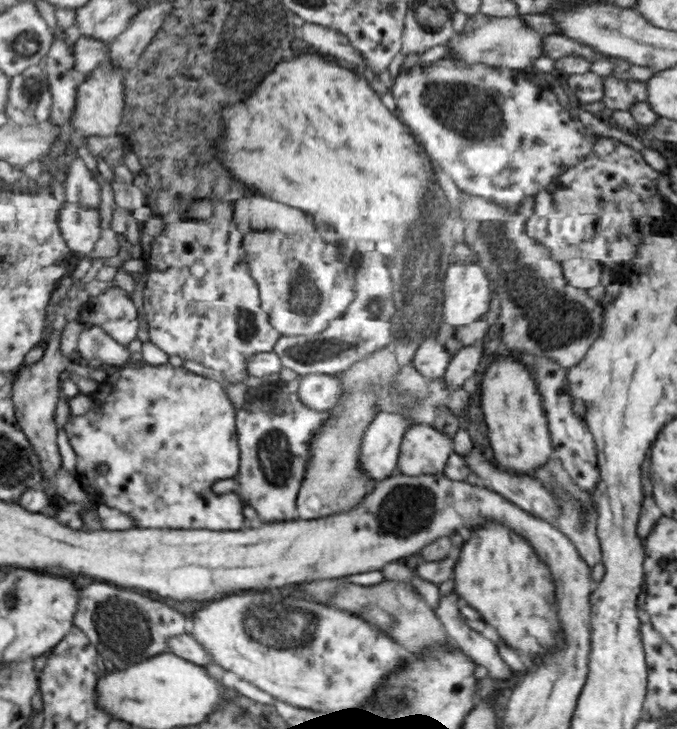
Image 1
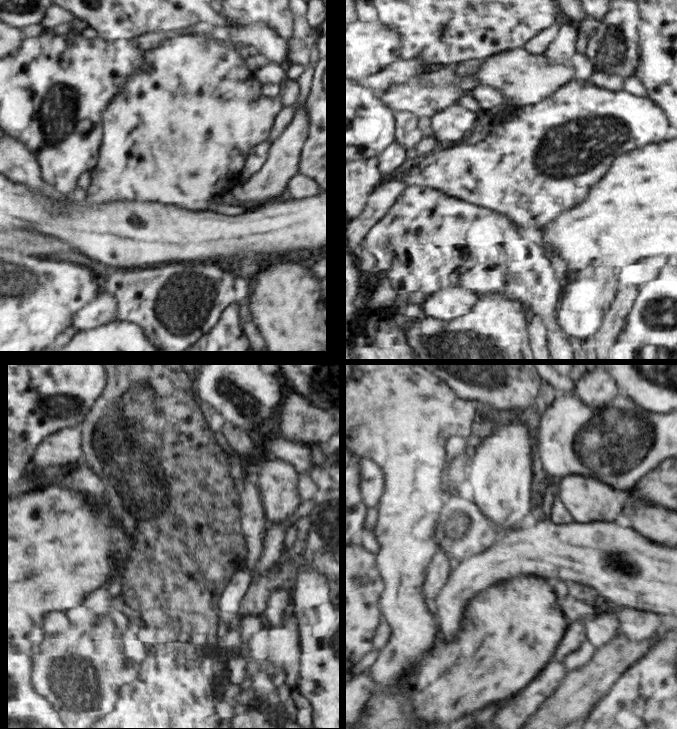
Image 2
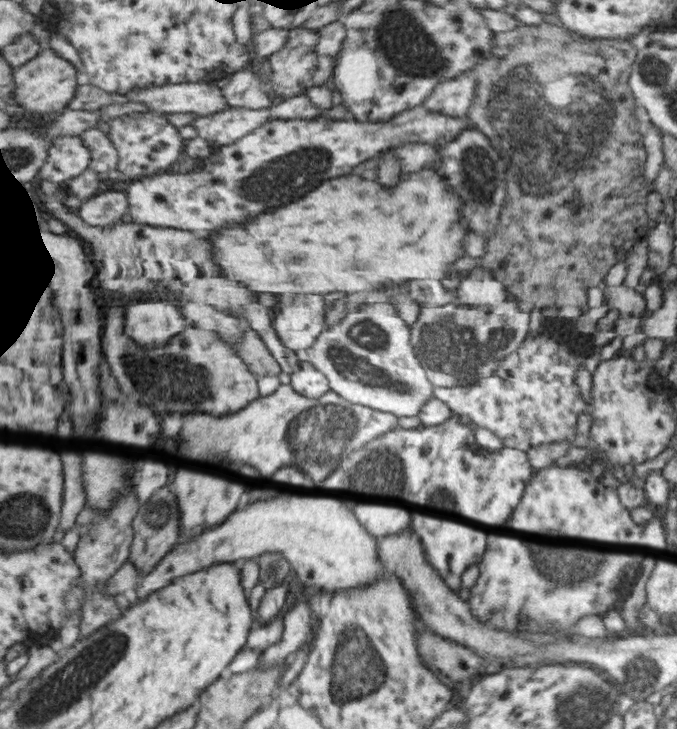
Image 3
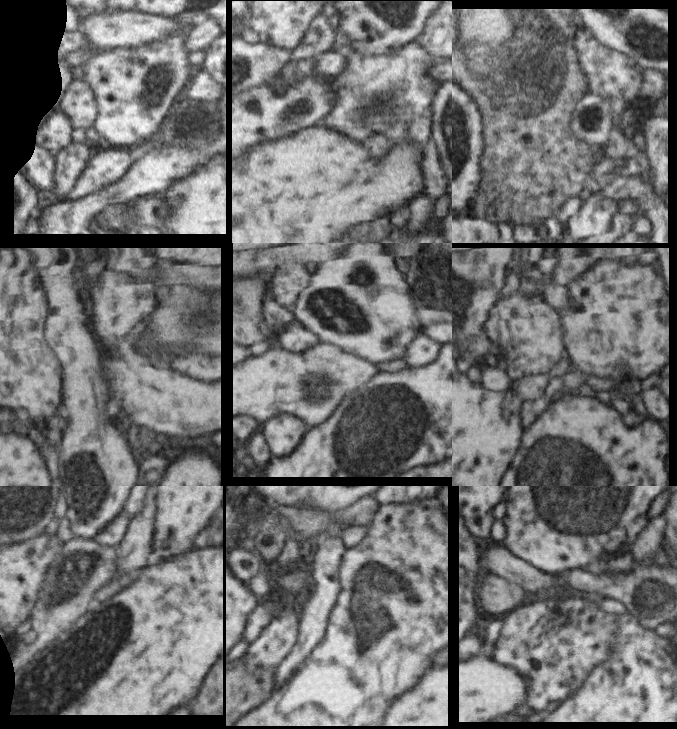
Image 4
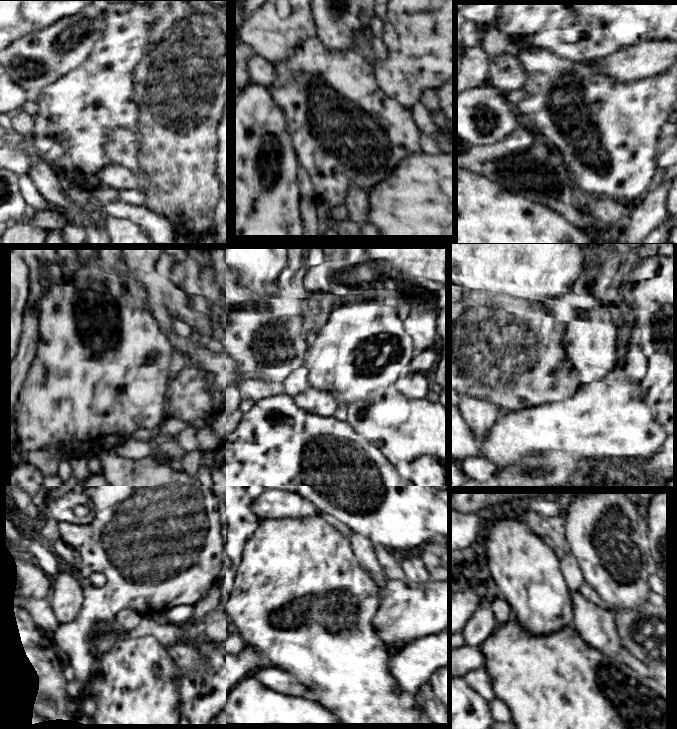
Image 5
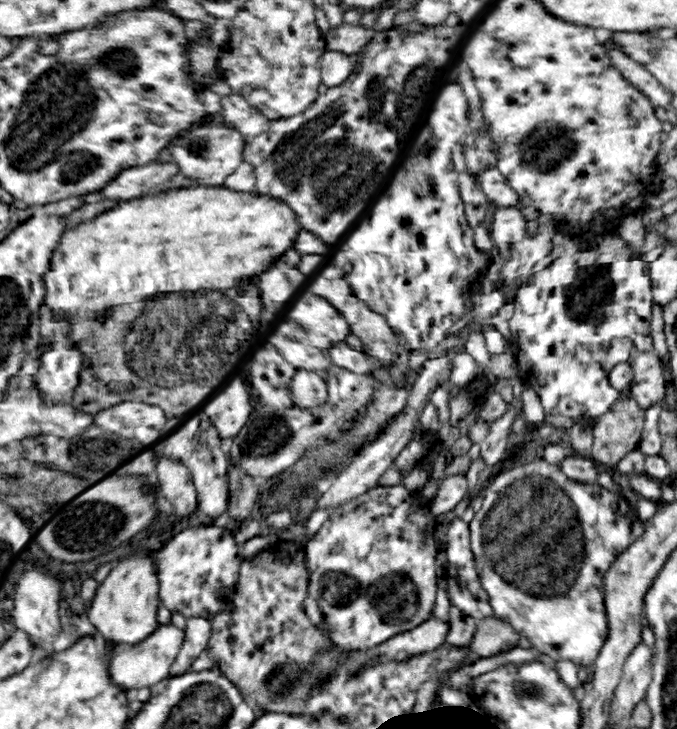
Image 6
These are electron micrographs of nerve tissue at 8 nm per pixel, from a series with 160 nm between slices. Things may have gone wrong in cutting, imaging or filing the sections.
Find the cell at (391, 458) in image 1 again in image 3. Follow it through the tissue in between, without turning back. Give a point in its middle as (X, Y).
(384, 513)

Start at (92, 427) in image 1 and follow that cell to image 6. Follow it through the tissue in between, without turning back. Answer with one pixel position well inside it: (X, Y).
(537, 544)

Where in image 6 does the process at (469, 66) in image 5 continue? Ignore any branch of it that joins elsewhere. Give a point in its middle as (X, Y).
(341, 164)

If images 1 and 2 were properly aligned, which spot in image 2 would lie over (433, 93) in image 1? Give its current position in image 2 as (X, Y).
(609, 128)

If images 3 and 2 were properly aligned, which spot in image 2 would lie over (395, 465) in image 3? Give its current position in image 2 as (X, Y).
(5, 73)

